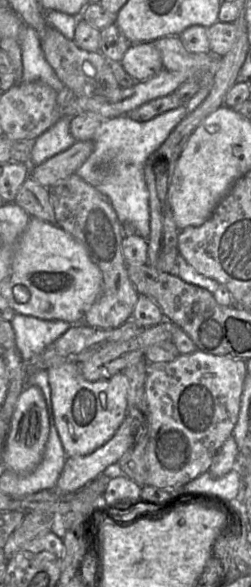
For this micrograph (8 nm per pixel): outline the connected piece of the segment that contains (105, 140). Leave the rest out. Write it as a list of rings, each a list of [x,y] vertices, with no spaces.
[[[184,104],[147,121],[136,121],[128,115],[105,119],[93,135],[93,152],[76,171],[78,176],[110,200],[122,224],[132,224],[136,235],[146,240],[150,236],[150,209],[145,163],[187,115]]]

